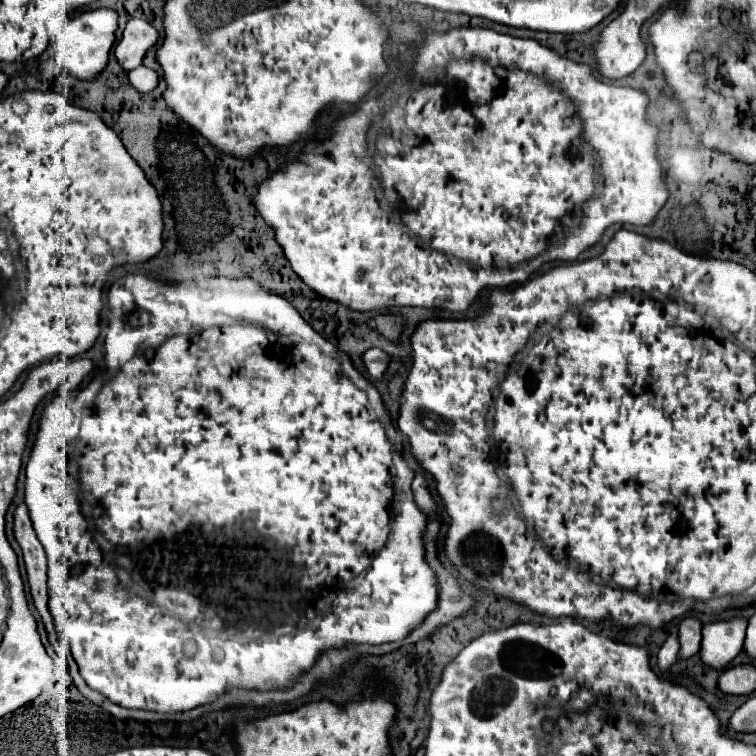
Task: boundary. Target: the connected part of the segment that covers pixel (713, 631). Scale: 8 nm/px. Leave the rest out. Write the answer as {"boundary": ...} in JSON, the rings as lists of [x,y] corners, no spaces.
{"boundary":[[[745,618],[707,624],[703,628],[703,640],[699,652],[701,662],[715,670],[725,670],[729,662],[743,650],[745,628],[747,628]]]}

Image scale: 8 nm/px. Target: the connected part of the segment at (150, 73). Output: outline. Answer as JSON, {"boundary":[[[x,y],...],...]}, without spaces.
{"boundary":[[[139,66],[127,74],[131,86],[139,92],[151,92],[157,86],[157,72],[145,66]]]}

